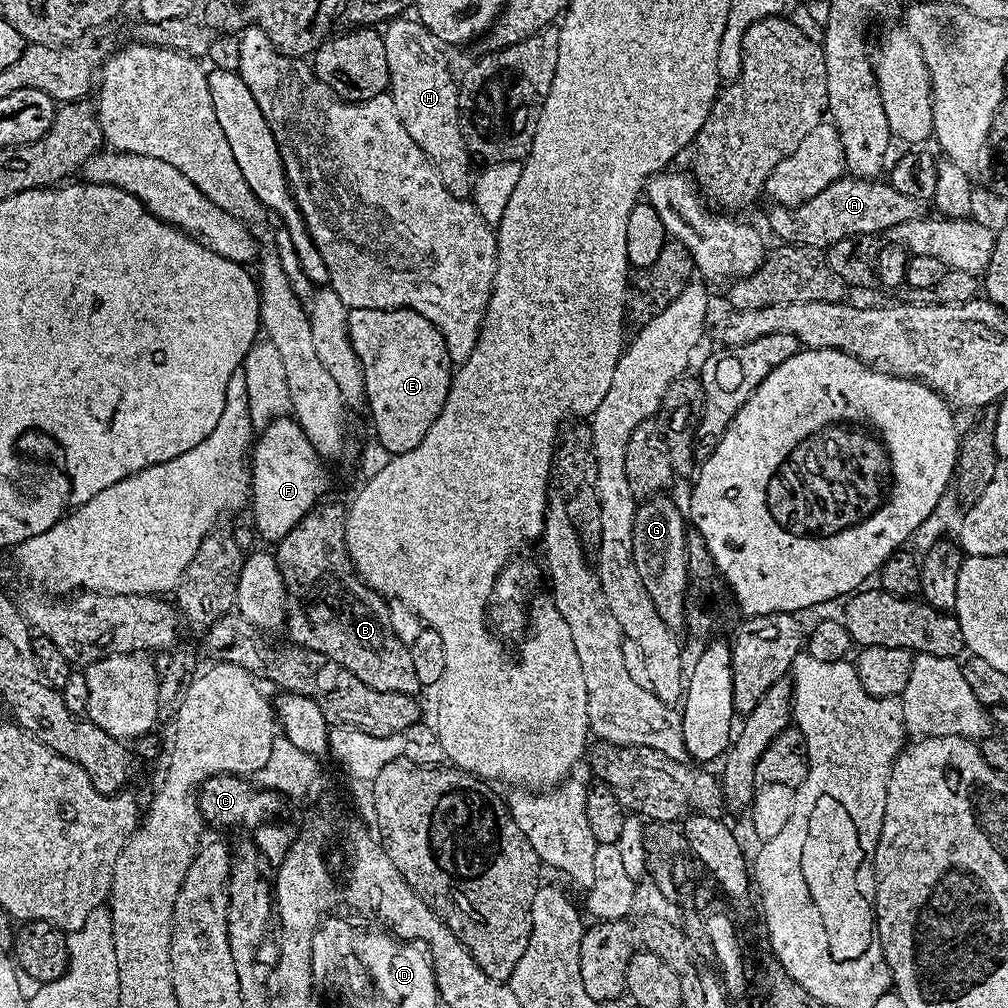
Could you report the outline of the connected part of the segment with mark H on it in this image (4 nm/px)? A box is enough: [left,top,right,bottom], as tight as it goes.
[382,18,473,200]

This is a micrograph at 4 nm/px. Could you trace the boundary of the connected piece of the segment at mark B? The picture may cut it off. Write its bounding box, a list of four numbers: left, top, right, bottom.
[274,504,422,696]

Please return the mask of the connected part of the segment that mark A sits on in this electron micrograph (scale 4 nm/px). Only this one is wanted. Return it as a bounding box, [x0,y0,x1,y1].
[768,178,921,249]

